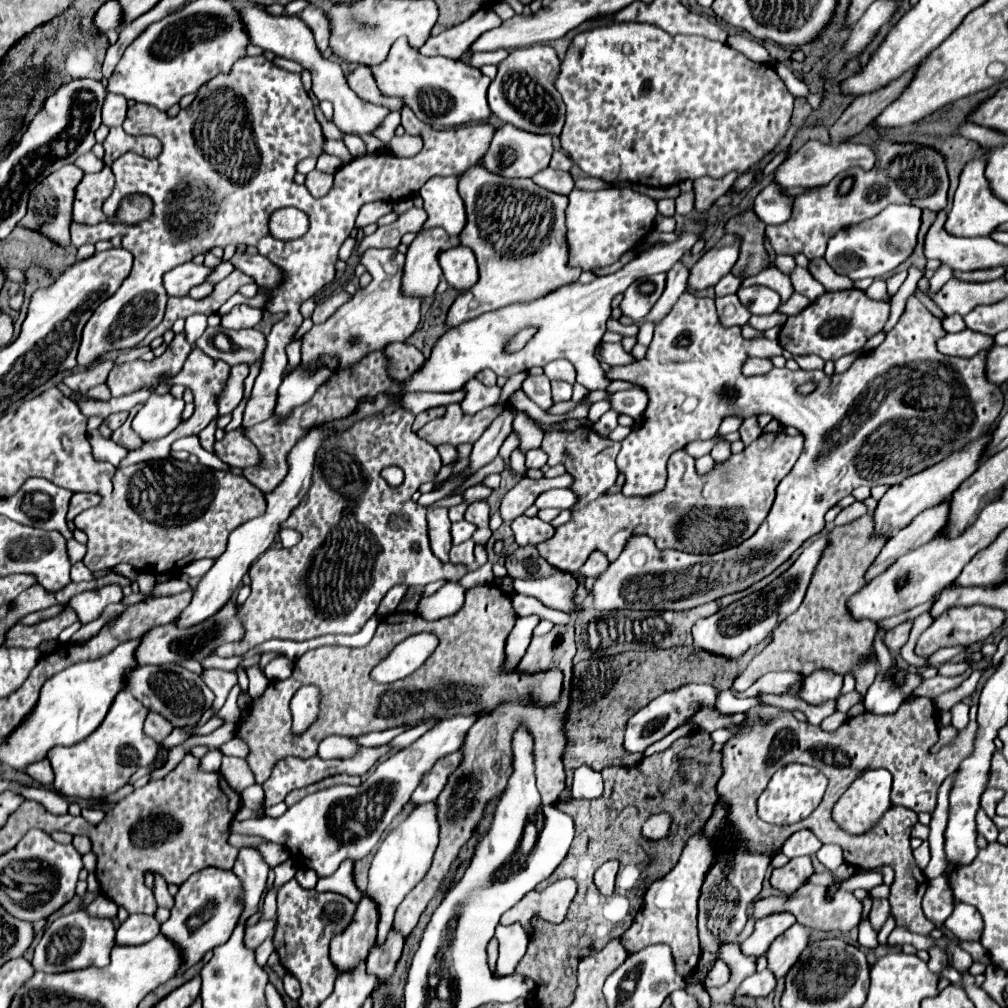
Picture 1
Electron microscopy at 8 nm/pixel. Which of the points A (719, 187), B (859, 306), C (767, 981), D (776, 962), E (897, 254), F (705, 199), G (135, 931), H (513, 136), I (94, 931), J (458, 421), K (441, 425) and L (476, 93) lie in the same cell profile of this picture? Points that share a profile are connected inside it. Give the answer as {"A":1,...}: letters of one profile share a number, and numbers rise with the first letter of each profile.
{"A":1,"B":2,"C":3,"D":4,"E":5,"F":1,"G":6,"H":7,"I":8,"J":9,"K":9,"L":10}

